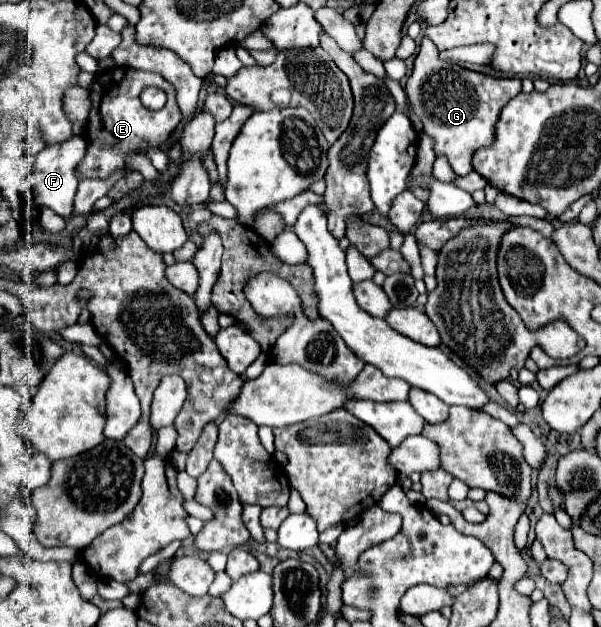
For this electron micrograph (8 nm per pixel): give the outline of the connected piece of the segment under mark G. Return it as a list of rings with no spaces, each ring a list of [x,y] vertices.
[[[423,37],[405,93],[423,121],[423,131],[435,139],[435,153],[447,155],[449,165],[457,175],[467,175],[473,171],[473,153],[495,141],[495,123],[499,113],[521,93],[521,79],[497,79],[441,61],[433,41]]]

